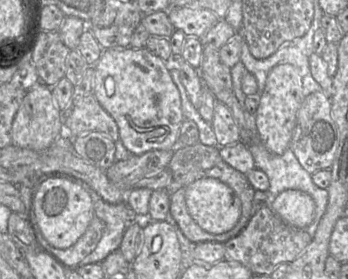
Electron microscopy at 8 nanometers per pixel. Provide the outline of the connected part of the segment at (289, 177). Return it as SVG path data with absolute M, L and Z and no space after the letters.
M242 107L246 115L247 128L250 133L250 145L249 149L254 157L255 164L257 169L263 171L269 179L269 188L267 192L267 198L264 203L271 209L271 203L274 198L282 191L287 189L297 189L302 190L308 193L314 200L315 203L315 216L312 223L305 228L305 231L312 237L314 237L318 225L326 212L328 206L328 191L327 189L320 188L312 180L312 174L306 171L295 154L290 148L284 150L281 154L272 154L270 153L258 140L256 137L256 128L253 113L247 110L245 107Z

